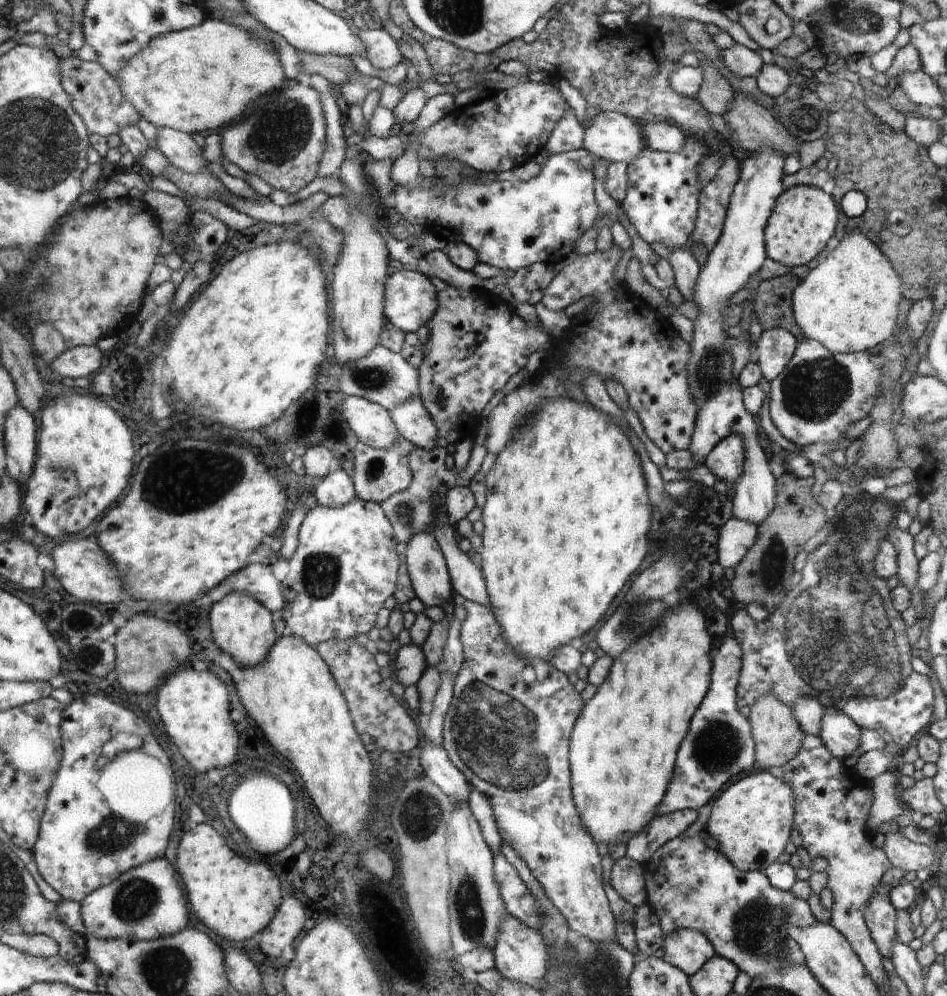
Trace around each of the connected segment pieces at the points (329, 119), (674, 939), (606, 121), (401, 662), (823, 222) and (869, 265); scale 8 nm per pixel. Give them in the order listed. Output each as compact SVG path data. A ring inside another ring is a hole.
M314 74L305 80L312 88L318 90L322 100L322 110L325 111L326 151L321 159L317 177L328 177L334 173L339 173L346 158L348 148L346 134L349 132L346 117L338 107L336 94L332 89L333 85L324 76Z
M681 928L674 930L663 939L664 958L689 978L692 977L710 958L716 956L712 944L698 930Z
M601 111L589 121L590 128L585 130L584 149L598 158L610 163L636 162L644 148L645 131L634 124L628 116L613 111Z
M414 643L402 645L396 656L393 678L405 688L416 685L426 668L427 661L420 647Z
M796 185L788 188L778 198L776 209L765 227L765 244L768 257L787 266L810 265L820 252L824 252L826 242L832 238L836 228L837 202L821 188Z
M852 234L840 240L834 250L827 251L812 265L808 276L801 280L793 294L793 315L805 339L816 340L833 353L868 351L894 334L898 320L898 304L902 300L900 286L902 282L898 274L894 272L890 260L877 244L866 238L866 235Z

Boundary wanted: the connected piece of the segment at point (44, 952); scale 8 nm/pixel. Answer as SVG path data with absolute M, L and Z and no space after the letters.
M6 932L1 942L36 957L53 958L59 956L61 952L60 944L54 938L44 934L23 934L22 932L8 934Z

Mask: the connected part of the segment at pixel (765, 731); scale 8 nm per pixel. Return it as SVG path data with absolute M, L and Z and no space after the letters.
M764 694L750 706L750 724L753 726L753 736L757 742L756 769L768 771L772 767L784 767L793 761L803 746L804 732L793 714L791 706L786 705L776 694Z

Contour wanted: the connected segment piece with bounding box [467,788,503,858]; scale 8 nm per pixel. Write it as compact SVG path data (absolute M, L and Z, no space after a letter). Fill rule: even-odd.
M471 788L467 806L473 812L474 819L481 826L481 832L489 846L489 850L493 852L494 858L497 858L501 854L503 841L498 833L494 814L488 800L480 792Z

